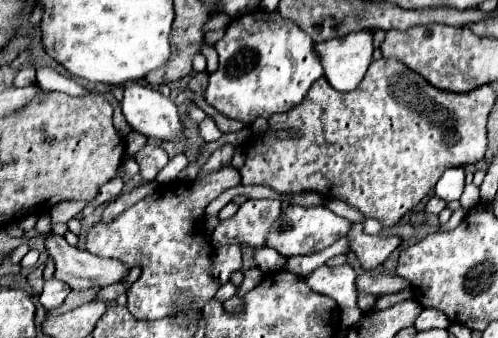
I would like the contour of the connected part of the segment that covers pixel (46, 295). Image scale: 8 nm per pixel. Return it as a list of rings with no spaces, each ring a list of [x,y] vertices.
[[[50,278],[50,280],[44,282],[44,290],[40,294],[40,304],[46,310],[52,310],[52,308],[56,308],[56,306],[60,306],[64,302],[64,298],[68,296],[68,292],[70,292],[68,284],[64,284],[58,278]]]

